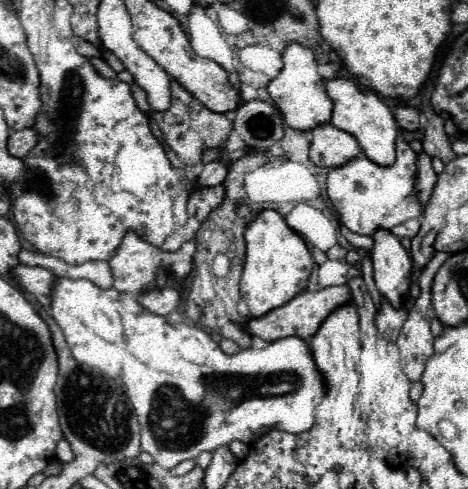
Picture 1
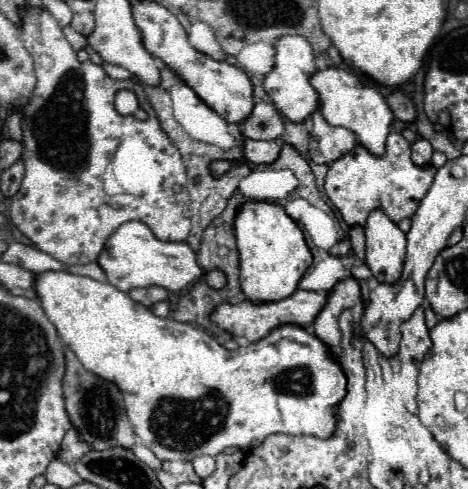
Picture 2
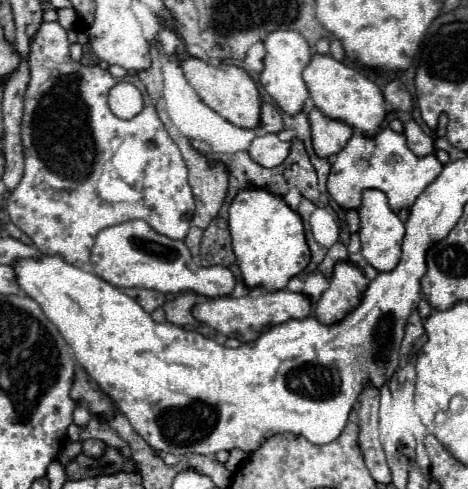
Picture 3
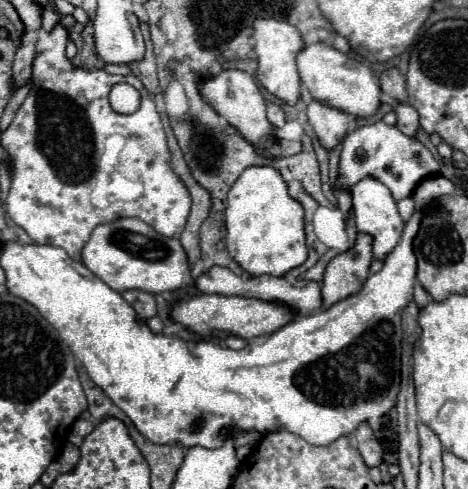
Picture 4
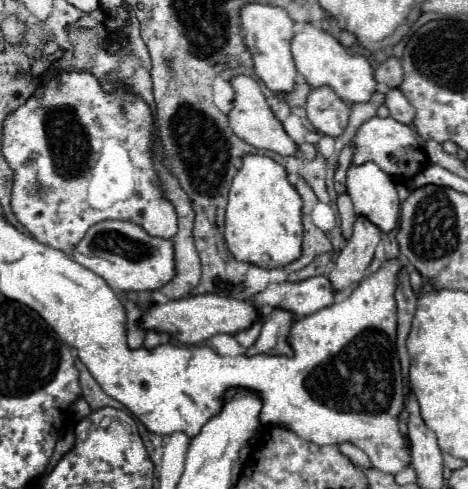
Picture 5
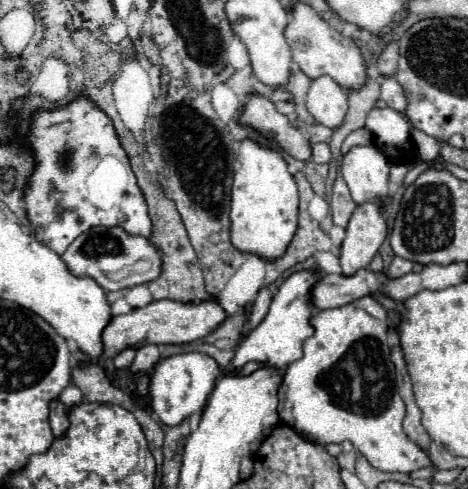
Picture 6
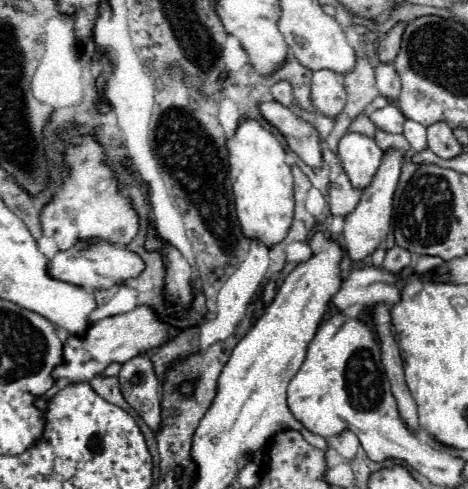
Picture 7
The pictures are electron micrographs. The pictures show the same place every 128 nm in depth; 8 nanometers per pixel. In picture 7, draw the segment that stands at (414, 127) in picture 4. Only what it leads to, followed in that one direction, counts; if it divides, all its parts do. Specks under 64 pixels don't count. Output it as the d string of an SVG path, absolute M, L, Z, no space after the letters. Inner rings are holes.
M378 64L376 66L376 86L382 96L388 100L398 100L400 96L400 78L392 64Z

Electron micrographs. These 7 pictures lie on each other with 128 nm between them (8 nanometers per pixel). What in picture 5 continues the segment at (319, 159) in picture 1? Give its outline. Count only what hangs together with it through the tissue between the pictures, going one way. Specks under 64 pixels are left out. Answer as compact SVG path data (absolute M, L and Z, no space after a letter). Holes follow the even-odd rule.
M322 86L308 94L306 114L320 134L338 138L348 124L350 104L340 100L328 86Z

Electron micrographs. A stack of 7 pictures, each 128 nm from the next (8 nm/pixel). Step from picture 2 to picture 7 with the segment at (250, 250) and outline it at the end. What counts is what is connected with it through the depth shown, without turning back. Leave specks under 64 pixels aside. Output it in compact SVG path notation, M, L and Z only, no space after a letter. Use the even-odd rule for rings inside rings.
M256 120L242 122L226 146L236 216L244 236L260 240L266 246L280 244L288 234L294 216L294 182L290 166L286 164L284 148L276 136L264 130Z

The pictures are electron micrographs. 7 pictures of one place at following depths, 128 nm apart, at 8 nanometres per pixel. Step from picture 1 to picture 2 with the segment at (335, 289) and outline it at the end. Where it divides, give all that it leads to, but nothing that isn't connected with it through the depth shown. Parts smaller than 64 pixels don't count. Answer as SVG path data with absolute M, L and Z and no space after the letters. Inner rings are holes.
M296 290L290 298L284 298L280 302L264 302L264 304L252 304L250 300L244 300L240 304L222 302L212 312L212 322L216 322L220 328L228 330L234 336L244 336L250 342L258 342L264 336L268 336L268 332L272 332L272 328L278 328L280 324L296 324L300 328L308 328L314 322L314 318L318 316L318 312L324 308L326 300L328 300L328 292Z

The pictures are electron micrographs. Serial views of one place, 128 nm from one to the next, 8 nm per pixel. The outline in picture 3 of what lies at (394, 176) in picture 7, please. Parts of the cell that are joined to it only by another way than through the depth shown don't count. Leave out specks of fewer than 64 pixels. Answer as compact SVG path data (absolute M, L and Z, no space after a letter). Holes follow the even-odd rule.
M338 262L334 266L328 290L316 304L316 318L322 324L336 324L344 320L344 316L348 316L348 312L352 312L360 304L366 286L368 280L358 266L354 266L352 262Z

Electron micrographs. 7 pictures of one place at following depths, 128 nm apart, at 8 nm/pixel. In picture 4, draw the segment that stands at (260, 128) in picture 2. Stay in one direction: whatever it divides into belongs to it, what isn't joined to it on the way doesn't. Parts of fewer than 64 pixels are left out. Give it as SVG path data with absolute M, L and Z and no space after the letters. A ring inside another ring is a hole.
M268 104L268 120L274 128L282 128L284 126L284 112L280 106L276 104Z

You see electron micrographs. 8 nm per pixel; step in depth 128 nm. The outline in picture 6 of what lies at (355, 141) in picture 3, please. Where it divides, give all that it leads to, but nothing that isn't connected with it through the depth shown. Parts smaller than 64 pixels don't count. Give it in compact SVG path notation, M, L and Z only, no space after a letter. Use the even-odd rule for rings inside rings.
M374 108L366 118L366 128L376 136L374 144L390 162L414 162L416 152L410 138L410 124L404 114L392 108Z

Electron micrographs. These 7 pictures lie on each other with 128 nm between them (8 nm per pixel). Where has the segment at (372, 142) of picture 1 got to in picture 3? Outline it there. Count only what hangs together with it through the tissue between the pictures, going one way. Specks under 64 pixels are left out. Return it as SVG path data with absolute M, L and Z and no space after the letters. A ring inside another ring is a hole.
M314 54L310 64L304 68L304 82L308 86L310 98L314 100L316 108L332 118L340 120L356 130L360 130L364 136L376 136L378 128L382 126L388 106L384 102L384 96L380 88L373 81L356 72L354 68L348 68L346 64L334 60L332 56L320 56Z

